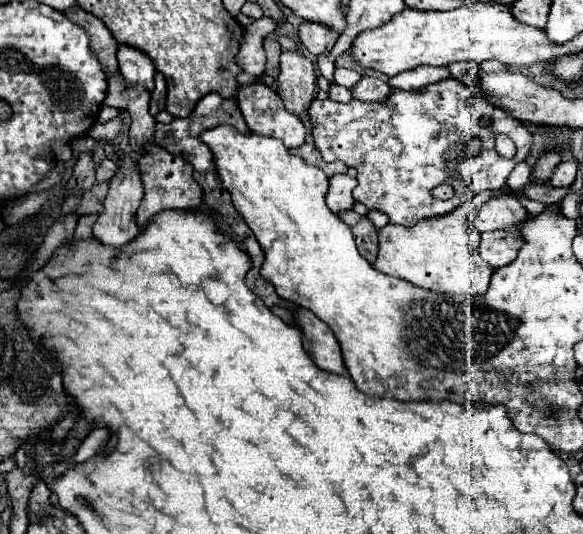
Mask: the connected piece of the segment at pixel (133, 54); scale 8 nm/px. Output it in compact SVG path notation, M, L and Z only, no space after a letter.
M119 45L117 61L119 61L119 73L123 75L127 87L139 85L149 93L155 89L155 67L145 53L127 45Z

